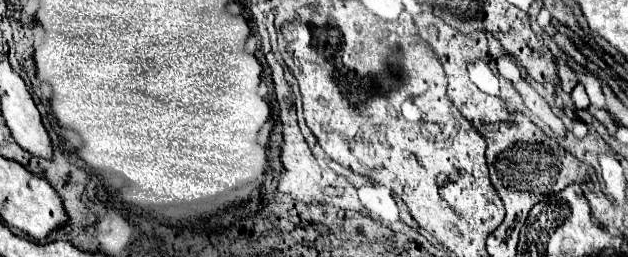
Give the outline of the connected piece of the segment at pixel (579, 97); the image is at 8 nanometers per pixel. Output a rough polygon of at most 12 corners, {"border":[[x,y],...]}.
{"border":[[579,83],[571,97],[579,109],[589,107],[585,87]]}

